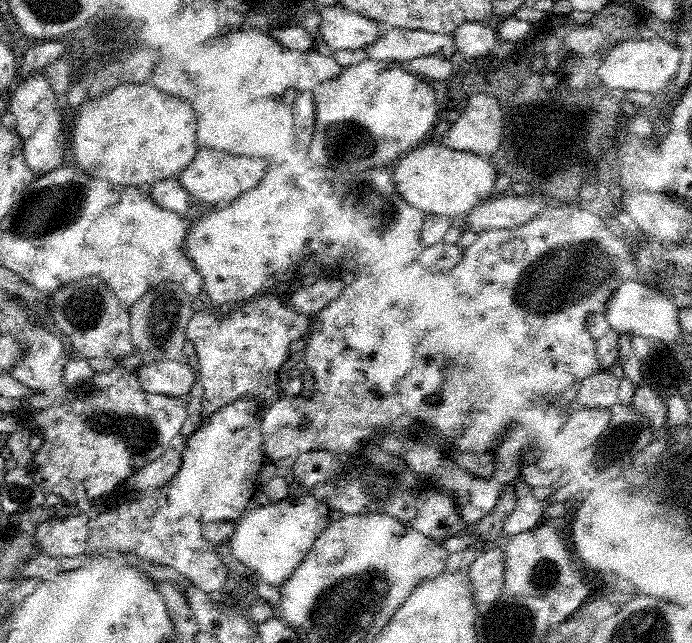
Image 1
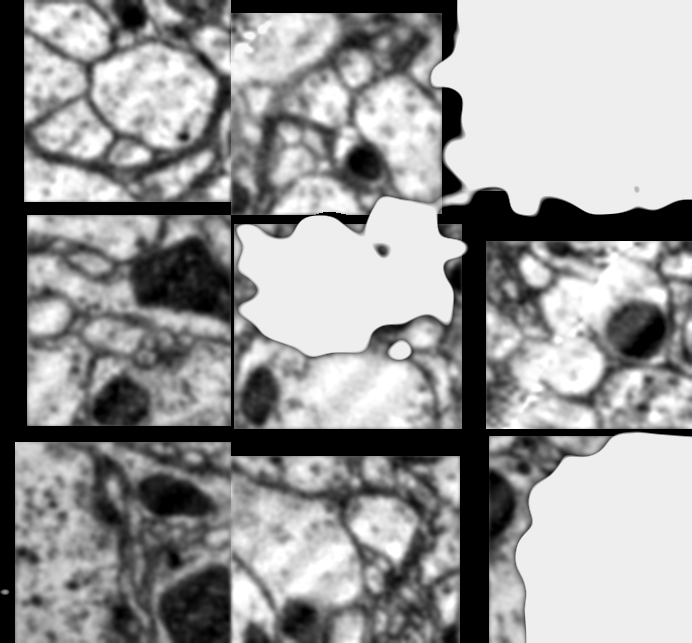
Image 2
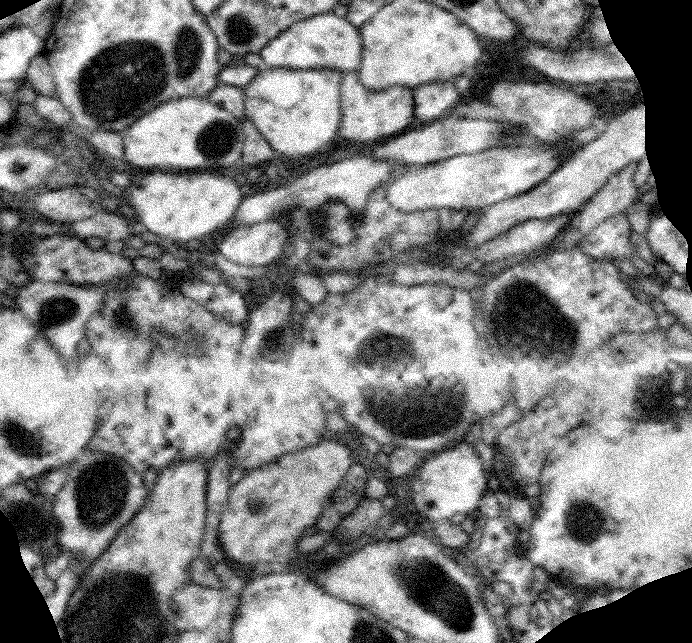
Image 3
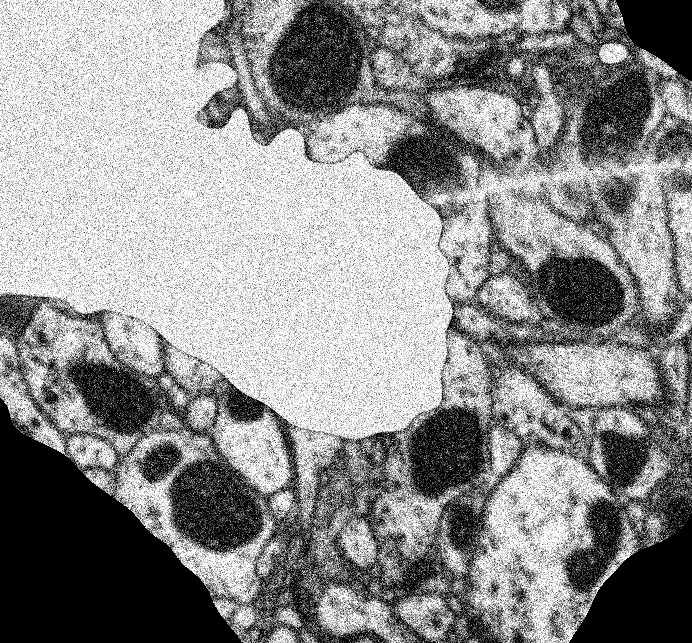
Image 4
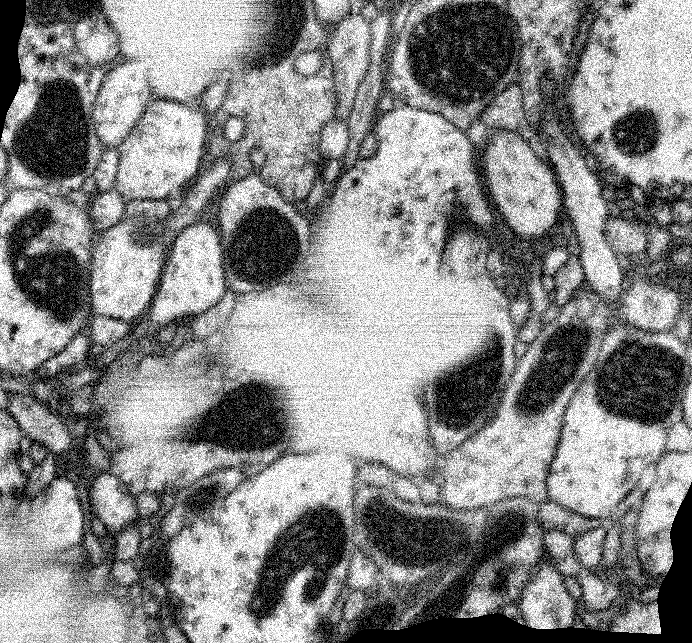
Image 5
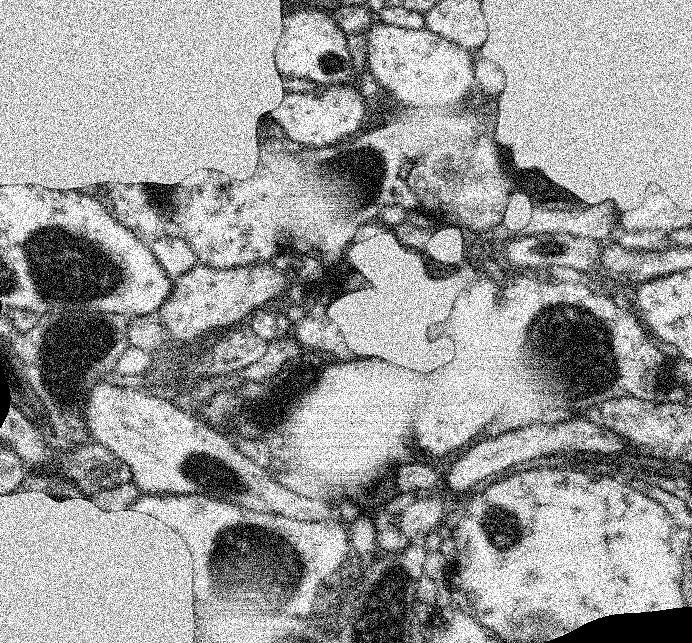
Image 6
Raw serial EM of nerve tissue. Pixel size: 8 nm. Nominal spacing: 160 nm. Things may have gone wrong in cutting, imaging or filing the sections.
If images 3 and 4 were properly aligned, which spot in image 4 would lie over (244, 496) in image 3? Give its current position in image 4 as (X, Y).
(597, 310)

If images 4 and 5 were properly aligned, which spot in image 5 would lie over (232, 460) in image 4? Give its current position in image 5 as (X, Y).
(105, 268)

